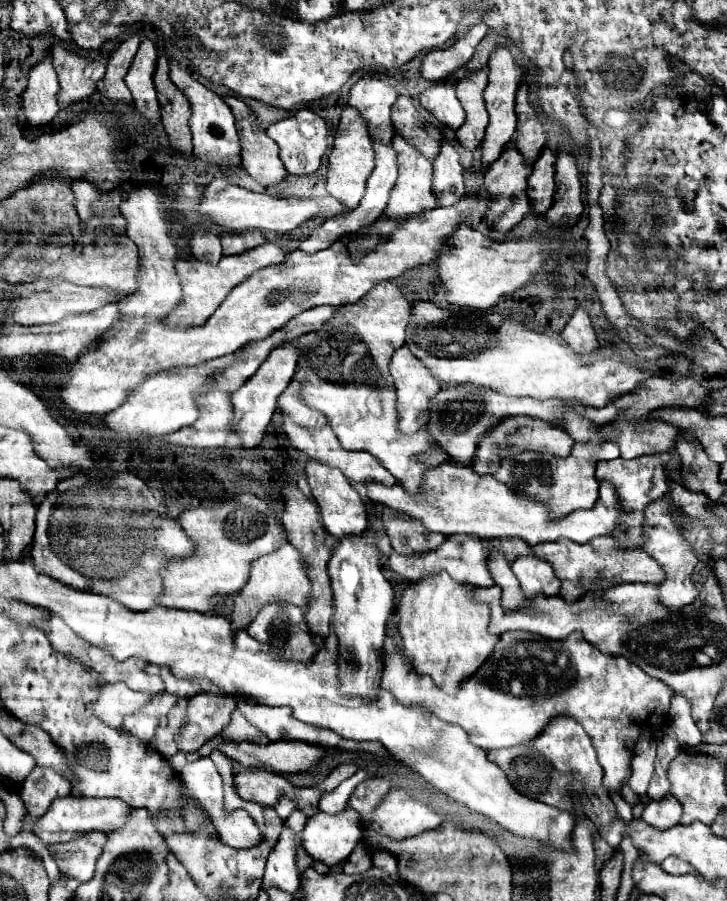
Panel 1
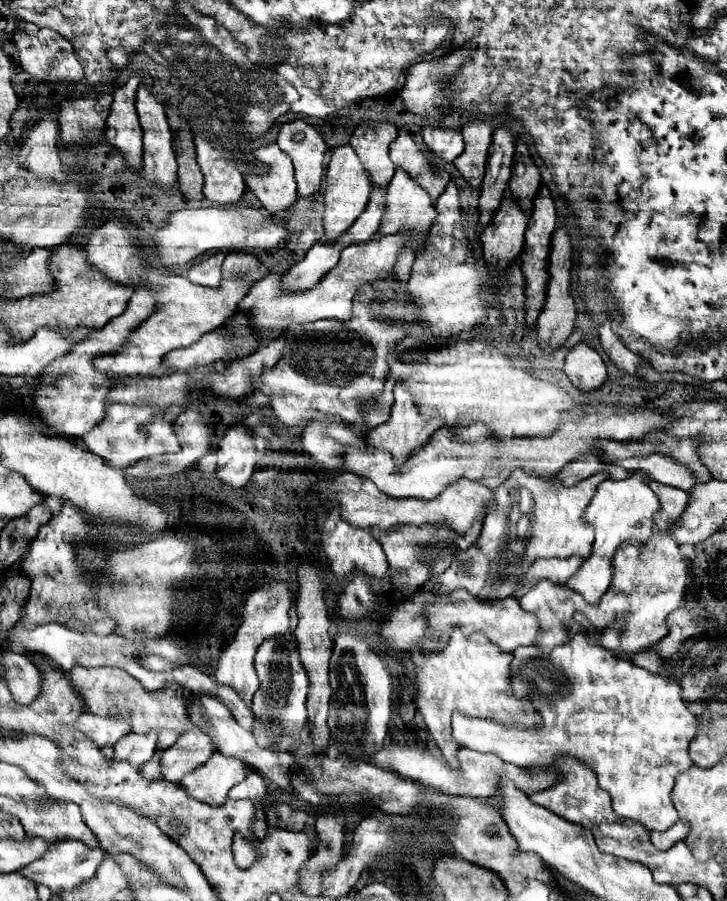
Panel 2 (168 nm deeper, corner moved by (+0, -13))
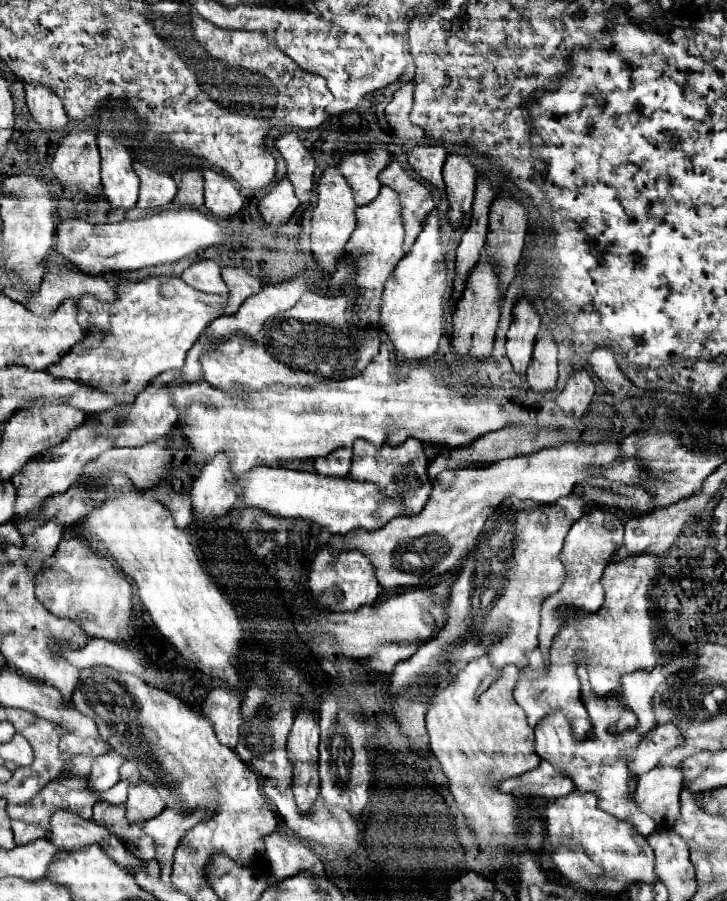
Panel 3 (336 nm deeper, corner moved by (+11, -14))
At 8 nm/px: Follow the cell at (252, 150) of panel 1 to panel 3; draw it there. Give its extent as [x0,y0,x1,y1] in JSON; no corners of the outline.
[259,180,299,228]

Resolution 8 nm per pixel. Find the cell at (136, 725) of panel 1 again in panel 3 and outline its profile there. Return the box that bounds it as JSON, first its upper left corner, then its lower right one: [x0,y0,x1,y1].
[87,750,125,790]

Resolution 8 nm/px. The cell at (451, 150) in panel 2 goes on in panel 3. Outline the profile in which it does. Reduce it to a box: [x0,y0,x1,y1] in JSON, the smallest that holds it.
[407,144,447,190]

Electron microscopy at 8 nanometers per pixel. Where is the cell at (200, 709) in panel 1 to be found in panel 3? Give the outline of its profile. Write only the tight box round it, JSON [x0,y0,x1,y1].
[125,782,163,824]

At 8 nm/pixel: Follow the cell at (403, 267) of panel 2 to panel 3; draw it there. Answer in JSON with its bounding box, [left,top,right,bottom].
[345,188,403,328]

